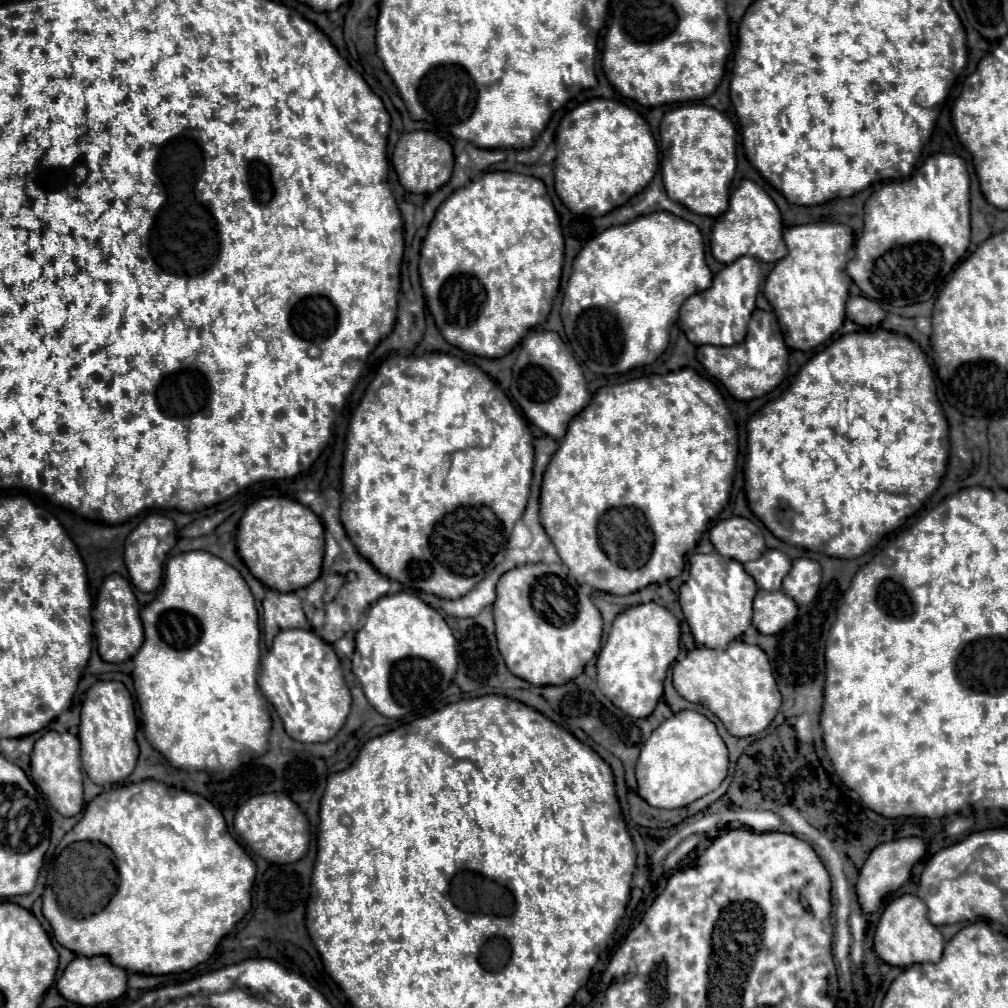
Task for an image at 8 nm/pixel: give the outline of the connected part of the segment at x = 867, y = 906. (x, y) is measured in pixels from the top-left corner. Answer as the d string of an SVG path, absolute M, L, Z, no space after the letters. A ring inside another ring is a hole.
M899 838L893 842L879 844L869 854L857 880L857 894L863 912L877 912L879 906L883 904L883 898L887 898L891 892L895 892L909 880L911 868L915 866L915 862L919 862L925 856L925 850L927 850L927 842L923 838Z

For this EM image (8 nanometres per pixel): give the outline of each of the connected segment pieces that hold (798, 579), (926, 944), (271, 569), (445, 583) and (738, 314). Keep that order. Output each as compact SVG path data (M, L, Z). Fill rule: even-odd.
M797 558L793 562L791 572L783 580L783 592L787 596L791 594L791 598L801 606L801 604L809 604L817 596L819 584L821 584L819 562L811 558Z
M903 894L895 898L883 910L877 930L875 930L875 954L891 966L913 966L923 962L939 962L943 952L941 932L927 920L927 906L913 894Z
M261 498L253 502L237 530L237 550L249 572L265 586L277 592L293 592L305 588L321 576L325 534L321 518L307 506L291 498Z
M431 352L423 354L419 358L405 358L405 356L389 356L377 370L377 376L367 386L347 432L347 448L345 448L342 465L341 508L340 519L345 526L345 532L349 534L349 540L355 544L359 554L367 558L383 576L401 582L407 588L423 590L429 594L435 594L439 598L455 600L459 596L465 596L471 588L475 588L483 576L485 566L493 560L493 556L507 544L509 534L515 526L515 522L523 516L527 498L529 498L529 486L533 478L533 436L525 422L525 418L513 408L505 392L495 384L491 376L487 376L481 368L475 364L467 364L461 358L443 354L443 352Z
M741 256L733 264L725 266L715 278L711 288L691 296L679 310L679 320L689 342L695 346L733 346L741 344L747 334L749 318L756 308L757 292L760 291L762 274L759 260L751 256Z

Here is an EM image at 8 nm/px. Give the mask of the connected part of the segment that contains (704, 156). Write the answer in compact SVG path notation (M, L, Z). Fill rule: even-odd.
M685 104L667 112L659 126L661 176L667 196L695 214L713 218L723 214L735 174L735 136L737 130L727 114L711 106Z

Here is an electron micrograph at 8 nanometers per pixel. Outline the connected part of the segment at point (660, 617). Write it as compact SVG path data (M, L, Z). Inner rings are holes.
M655 602L637 604L637 606L631 606L631 608L623 610L621 614L617 614L617 618L613 620L611 632L607 636L607 642L597 656L597 684L599 684L599 690L617 708L627 712L631 718L647 718L655 710L657 702L663 696L663 680L667 676L667 670L669 670L671 662L679 654L679 636L681 636L679 620L667 608L663 608Z

